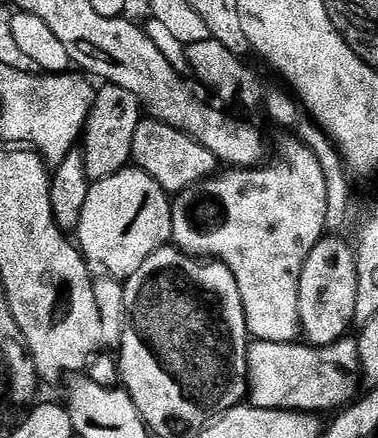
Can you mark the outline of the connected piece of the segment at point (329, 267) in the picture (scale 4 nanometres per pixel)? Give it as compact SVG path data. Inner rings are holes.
M325 236L304 260L298 287L300 327L307 344L333 345L342 340L356 320L356 254L353 246L340 237Z

